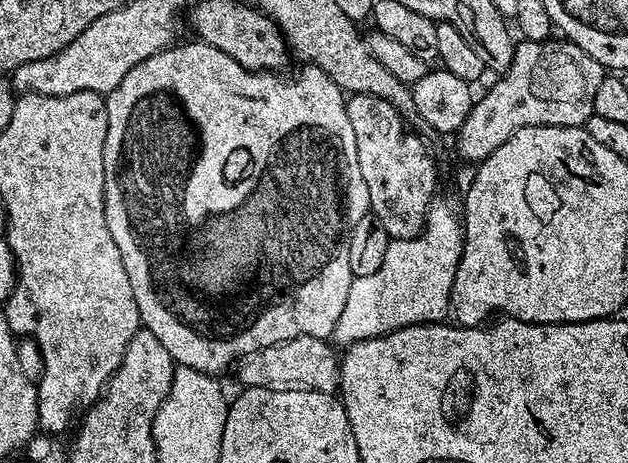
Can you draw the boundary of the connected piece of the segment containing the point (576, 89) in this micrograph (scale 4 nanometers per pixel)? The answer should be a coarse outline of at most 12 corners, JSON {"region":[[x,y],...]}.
{"region":[[563,38],[520,39],[459,127],[482,162],[522,128],[582,128],[605,75]]}

